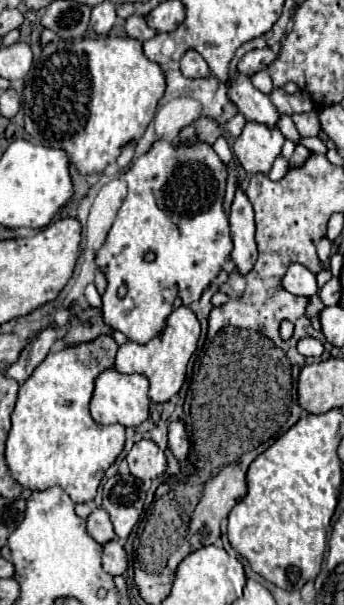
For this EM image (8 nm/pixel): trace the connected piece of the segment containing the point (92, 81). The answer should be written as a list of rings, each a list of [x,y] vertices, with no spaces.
[[[129,37],[49,43],[43,47],[43,53],[35,65],[23,87],[25,131],[35,143],[65,149],[81,175],[103,173],[103,169],[119,157],[127,143],[139,141],[143,137],[167,87],[161,67],[145,57],[143,45],[139,41]]]

